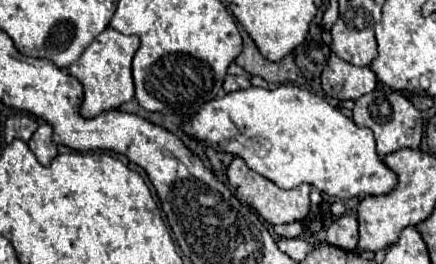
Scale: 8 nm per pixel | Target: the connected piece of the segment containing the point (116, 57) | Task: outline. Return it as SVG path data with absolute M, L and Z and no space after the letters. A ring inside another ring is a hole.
M106 28L82 52L82 56L68 68L68 74L74 76L84 88L84 102L80 108L80 114L84 118L94 118L106 110L116 110L120 104L134 98L132 56L138 50L138 46L140 46L138 36L124 36L112 28Z

